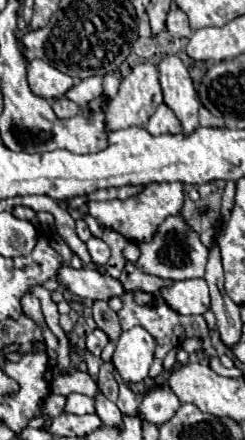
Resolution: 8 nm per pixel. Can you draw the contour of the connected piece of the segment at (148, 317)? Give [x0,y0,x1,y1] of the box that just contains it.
[119,295,209,379]

